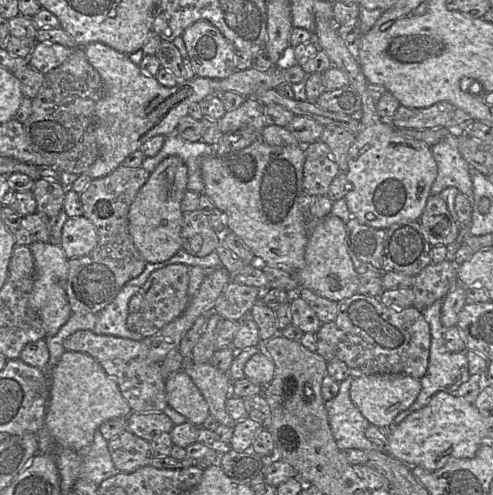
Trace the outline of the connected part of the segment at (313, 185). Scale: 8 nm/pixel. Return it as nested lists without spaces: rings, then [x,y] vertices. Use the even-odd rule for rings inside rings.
[[[320,140],[303,147],[303,191],[313,197],[324,196],[332,180],[340,173],[340,169],[328,146]]]

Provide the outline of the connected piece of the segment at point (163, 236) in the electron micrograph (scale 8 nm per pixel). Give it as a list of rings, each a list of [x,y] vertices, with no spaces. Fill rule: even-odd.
[[[178,156],[162,160],[138,191],[130,206],[129,233],[147,263],[161,263],[182,249],[182,199],[187,191],[187,166]]]

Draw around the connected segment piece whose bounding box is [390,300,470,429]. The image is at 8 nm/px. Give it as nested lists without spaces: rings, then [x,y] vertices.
[[[438,300],[422,311],[424,318],[430,325],[431,334],[428,368],[425,375],[419,379],[421,382],[421,391],[419,395],[410,407],[400,412],[394,418],[393,422],[390,424],[393,429],[408,415],[426,406],[435,393],[439,391],[455,393],[460,385],[466,382],[470,377],[468,360],[465,352],[451,352],[444,343],[443,335],[447,328],[442,325],[440,320],[442,301],[443,300]]]

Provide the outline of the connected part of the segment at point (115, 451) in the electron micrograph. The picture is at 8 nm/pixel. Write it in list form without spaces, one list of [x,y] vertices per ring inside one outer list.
[[[127,430],[108,441],[108,450],[115,467],[123,473],[150,465],[154,458],[150,442]]]

